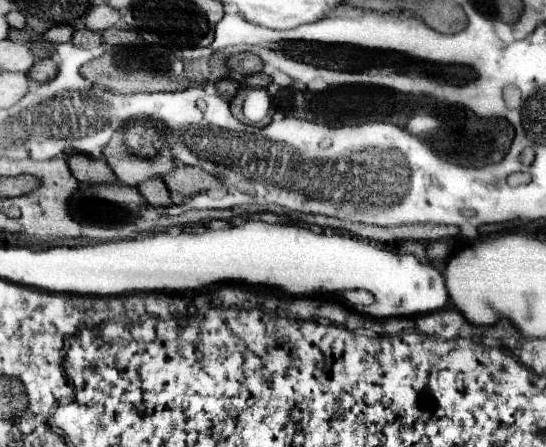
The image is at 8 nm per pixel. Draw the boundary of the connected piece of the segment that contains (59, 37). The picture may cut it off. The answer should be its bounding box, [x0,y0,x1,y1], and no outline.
[43,25,75,43]

